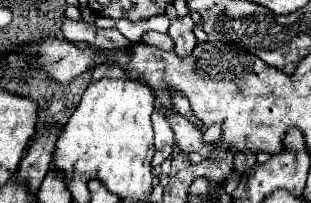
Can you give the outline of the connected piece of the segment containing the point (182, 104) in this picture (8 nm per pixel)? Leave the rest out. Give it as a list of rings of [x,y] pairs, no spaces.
[[[175,95],[175,97],[173,97],[173,105],[177,107],[177,111],[179,111],[181,115],[185,116],[189,121],[195,123],[197,127],[201,127],[201,121],[193,115],[191,107],[189,107],[189,101],[187,101],[183,95]]]

